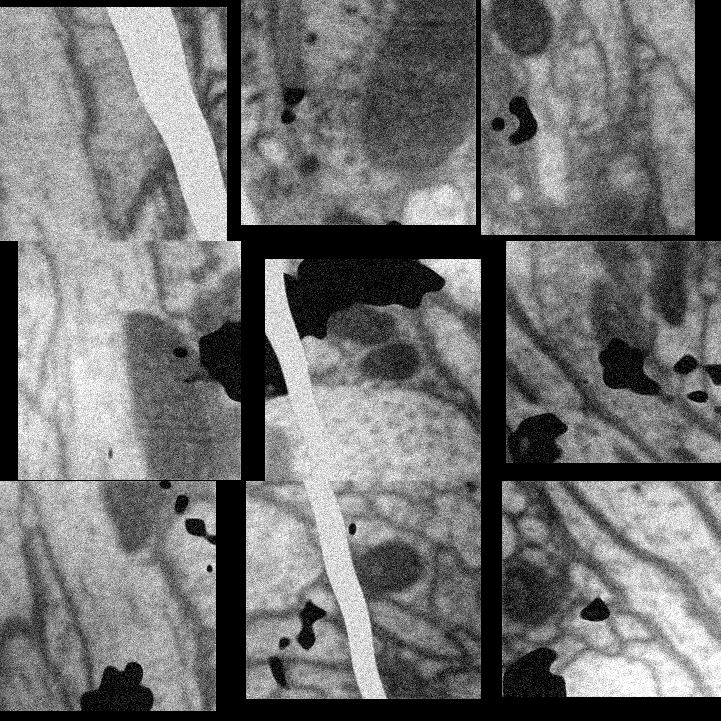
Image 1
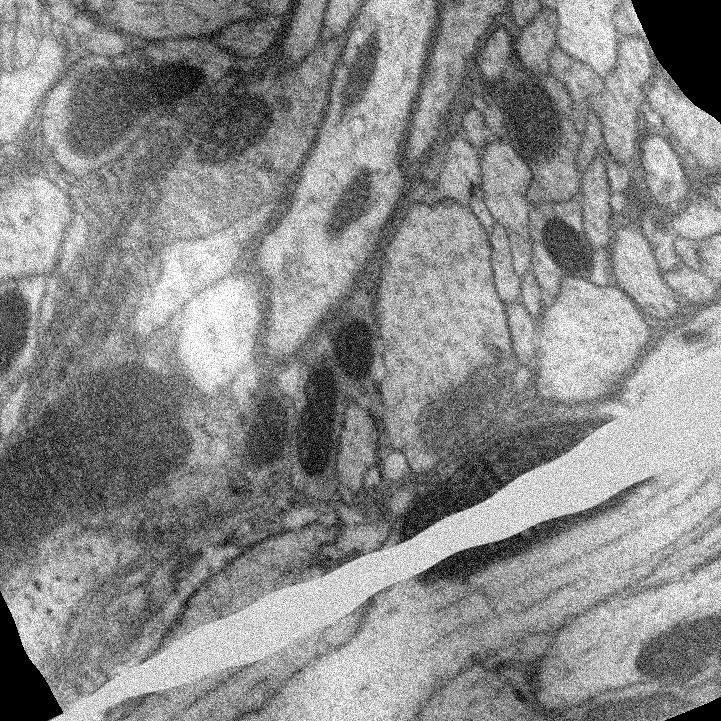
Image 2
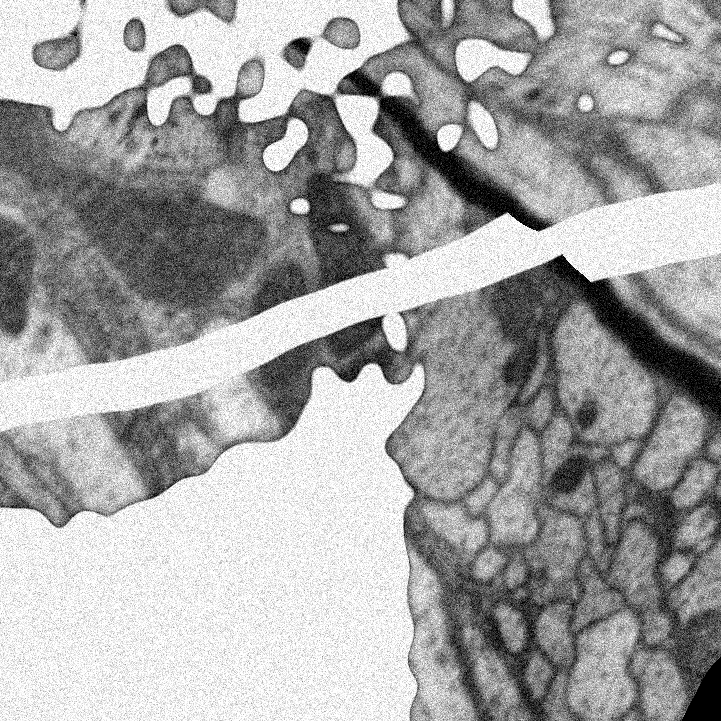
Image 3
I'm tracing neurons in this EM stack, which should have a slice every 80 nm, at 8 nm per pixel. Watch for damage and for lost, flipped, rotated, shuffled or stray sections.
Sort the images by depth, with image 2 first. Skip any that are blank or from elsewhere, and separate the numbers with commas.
2, 1, 3

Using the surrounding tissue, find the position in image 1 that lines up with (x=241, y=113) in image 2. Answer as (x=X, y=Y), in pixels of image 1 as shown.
(x=629, y=334)

